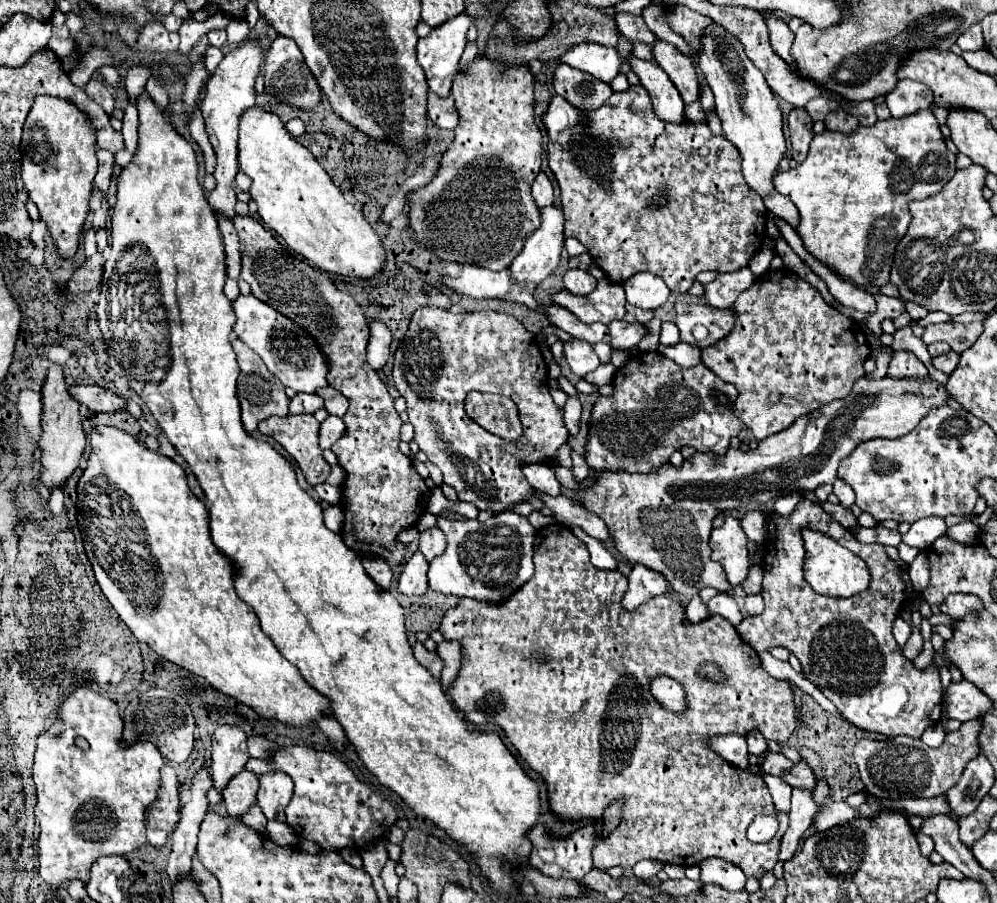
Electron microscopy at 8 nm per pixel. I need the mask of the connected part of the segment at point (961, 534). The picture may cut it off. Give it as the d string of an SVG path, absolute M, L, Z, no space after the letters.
M961 522L961 524L951 526L947 530L947 536L951 536L951 540L955 540L959 544L975 546L979 542L979 526L975 526L973 522Z

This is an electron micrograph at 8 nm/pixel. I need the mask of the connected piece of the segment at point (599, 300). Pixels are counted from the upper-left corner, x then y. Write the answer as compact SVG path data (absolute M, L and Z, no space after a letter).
M603 278L599 280L595 292L591 292L589 296L575 296L569 290L555 290L555 292L549 292L545 302L567 308L581 322L585 322L585 310L587 310L587 318L593 318L587 322L611 324L613 320L623 320L627 300L621 284Z

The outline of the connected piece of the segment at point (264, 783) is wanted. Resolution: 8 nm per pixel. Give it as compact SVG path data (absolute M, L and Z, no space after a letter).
M267 772L259 776L257 802L269 820L285 822L285 806L293 796L293 780L285 772Z

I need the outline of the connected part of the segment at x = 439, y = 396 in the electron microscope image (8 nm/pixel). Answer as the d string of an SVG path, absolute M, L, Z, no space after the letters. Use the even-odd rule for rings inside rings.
M419 308L415 310L413 318L411 318L411 324L409 324L409 330L405 334L405 338L401 340L397 352L395 352L395 362L393 362L393 382L395 382L395 388L399 390L399 394L407 400L407 414L409 414L409 422L415 426L415 442L419 444L419 450L425 452L425 456L443 472L443 482L449 484L451 488L455 488L459 500L463 502L471 502L475 504L479 510L491 510L491 512L503 512L507 510L511 504L515 502L525 502L527 498L531 498L531 486L529 482L525 480L519 464L521 462L545 462L545 464L553 464L555 460L555 452L561 444L567 442L567 436L569 436L569 430L563 422L563 408L559 408L551 394L549 394L549 382L547 382L547 364L545 364L545 358L541 354L541 348L539 348L539 342L537 342L537 336L533 336L515 316L509 316L509 314L499 314L499 312L451 312L447 308ZM471 390L479 390L479 392L493 392L493 394L501 394L501 396L509 396L517 406L519 406L519 418L523 422L523 438L519 438L517 442L507 442L499 436L490 433L489 431L481 428L477 423L473 422L465 410L463 410L463 400L467 396L467 392Z

